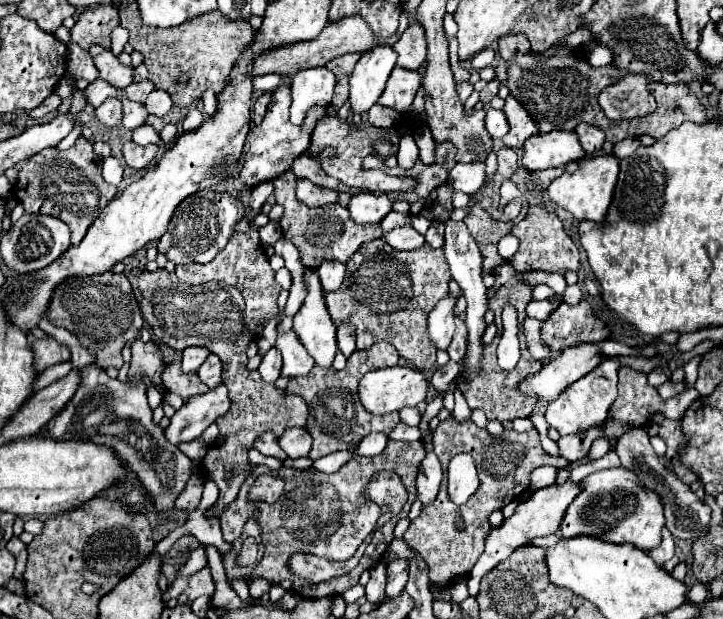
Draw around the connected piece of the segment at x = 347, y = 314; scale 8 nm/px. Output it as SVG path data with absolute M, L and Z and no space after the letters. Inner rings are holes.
M383 238L363 244L347 262L347 278L337 292L325 294L335 324L351 322L357 328L357 348L365 350L379 340L393 344L399 356L425 372L435 364L437 346L427 338L427 314L449 294L449 266L441 248L423 244L419 250L391 250Z

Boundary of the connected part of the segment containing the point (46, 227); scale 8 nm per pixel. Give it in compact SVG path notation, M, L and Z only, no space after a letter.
M23 214L9 232L1 236L1 256L5 264L15 272L35 272L51 262L55 262L67 248L71 246L71 230L69 226L55 216L39 216L39 214Z

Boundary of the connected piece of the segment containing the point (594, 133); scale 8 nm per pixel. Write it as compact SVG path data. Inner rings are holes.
M579 124L575 128L575 132L577 132L577 136L581 140L581 146L583 146L583 150L585 150L587 156L591 156L591 154L595 154L595 152L601 150L601 146L605 142L603 130L599 130L593 124Z

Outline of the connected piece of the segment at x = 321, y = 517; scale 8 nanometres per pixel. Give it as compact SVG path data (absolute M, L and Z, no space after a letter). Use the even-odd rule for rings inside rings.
M389 440L387 448L377 456L355 456L351 458L339 472L335 474L323 474L315 468L307 470L295 470L295 468L279 468L271 471L275 476L285 478L285 490L281 498L269 506L269 504L252 505L248 500L248 494L256 479L249 477L241 486L235 502L231 502L223 514L221 514L221 530L223 540L233 542L239 538L239 514L248 514L248 519L253 510L259 508L259 534L265 544L265 554L261 562L253 568L249 584L259 576L269 580L271 584L277 584L287 578L295 578L293 572L287 568L289 558L295 552L301 554L315 554L329 560L347 560L355 554L357 546L375 530L379 508L375 504L367 502L363 498L363 490L369 482L369 478L375 474L375 470L391 470L397 472L403 480L409 495L401 512L394 518L407 517L411 505L415 501L415 478L421 460L425 458L425 450L421 442L395 442Z

